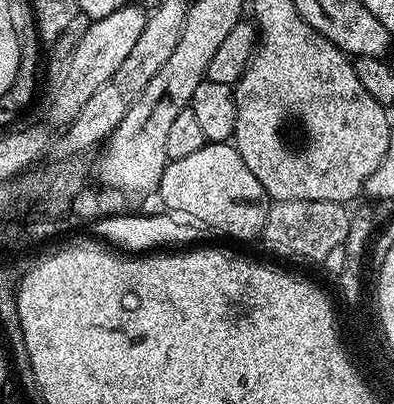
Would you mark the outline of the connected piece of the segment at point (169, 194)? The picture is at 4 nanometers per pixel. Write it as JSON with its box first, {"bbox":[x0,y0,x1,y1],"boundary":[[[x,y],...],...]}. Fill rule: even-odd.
{"bbox":[157,143,269,240],"boundary":[[[207,143],[190,157],[170,160],[161,173],[157,198],[166,210],[204,228],[212,227],[231,239],[258,240],[263,233],[269,200],[261,181],[241,161],[230,143]],[[204,223],[204,224],[203,224]]]}

